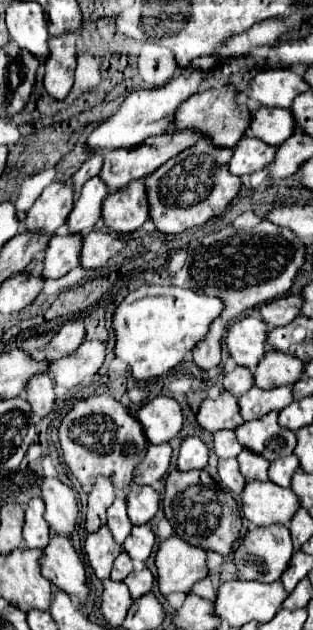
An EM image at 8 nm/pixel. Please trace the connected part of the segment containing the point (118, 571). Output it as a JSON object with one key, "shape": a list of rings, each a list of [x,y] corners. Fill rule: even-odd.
{"shape":[[[122,551],[122,555],[118,555],[118,559],[114,561],[114,567],[110,571],[110,579],[122,581],[130,571],[132,571],[132,559]]]}

